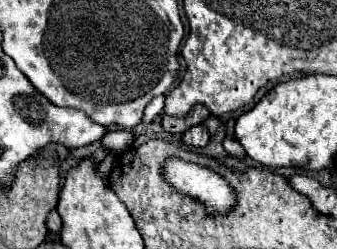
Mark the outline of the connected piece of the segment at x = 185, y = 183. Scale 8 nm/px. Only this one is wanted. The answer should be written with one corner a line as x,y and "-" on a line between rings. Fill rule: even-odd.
170,156
162,164
162,176
178,194
202,204
208,216
226,216
236,208
236,192
208,166

